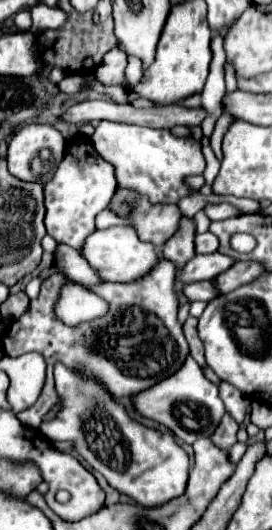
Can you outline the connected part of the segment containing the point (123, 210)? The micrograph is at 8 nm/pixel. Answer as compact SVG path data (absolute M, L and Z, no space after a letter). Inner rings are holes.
M118 190L114 194L110 210L134 220L138 236L146 242L156 244L158 248L162 248L164 242L172 238L172 234L176 234L176 228L180 228L182 218L178 206L152 206L146 198L140 198L138 194L132 194L128 190Z

